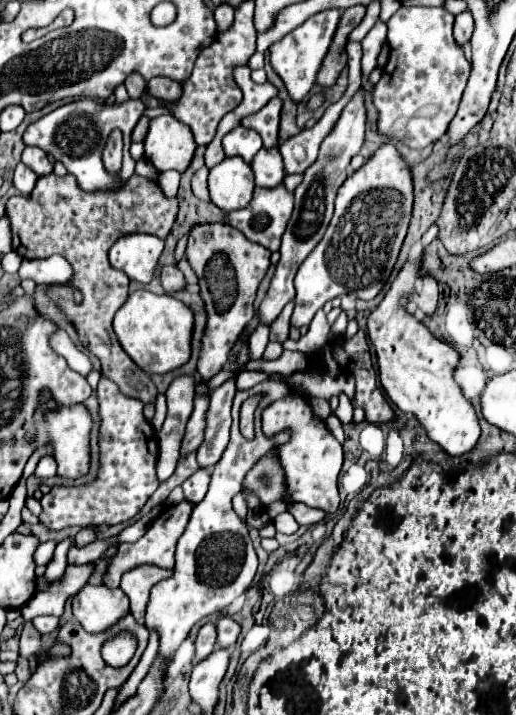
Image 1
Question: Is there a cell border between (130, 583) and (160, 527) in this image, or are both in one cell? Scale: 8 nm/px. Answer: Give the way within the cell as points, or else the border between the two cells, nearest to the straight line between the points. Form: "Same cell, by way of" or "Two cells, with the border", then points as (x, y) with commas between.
Two cells, with the border (120, 588), (121, 578), (128, 571), (133, 571), (139, 566), (153, 565), (169, 570), (173, 569)

